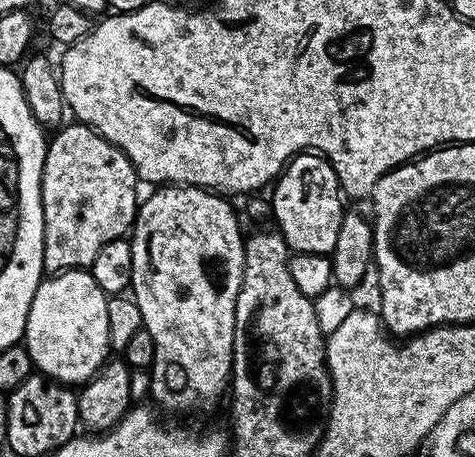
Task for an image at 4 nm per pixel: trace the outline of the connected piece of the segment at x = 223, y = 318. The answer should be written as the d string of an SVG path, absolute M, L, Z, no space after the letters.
M159 186L154 189L155 192L151 197L144 199L138 205L135 213L135 223L133 231L130 233L129 239L131 242L131 249L133 250L133 274L131 275L131 286L129 289L130 295L137 302L137 306L141 306L141 318L143 319L143 326L149 330L149 334L153 334L153 346L155 347L155 357L149 369L151 375L151 396L164 408L167 412L207 412L219 400L219 395L224 395L225 389L228 387L231 379L231 359L233 358L233 342L235 341L235 303L237 302L237 294L241 290L241 278L243 277L243 263L245 262L245 254L243 253L243 246L245 243L245 232L239 229L239 220L235 217L235 212L231 209L230 199L224 198L220 193L210 191L206 188L188 188L186 186Z

